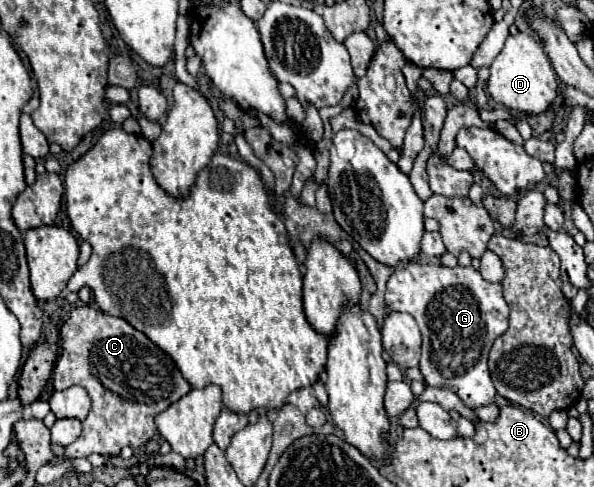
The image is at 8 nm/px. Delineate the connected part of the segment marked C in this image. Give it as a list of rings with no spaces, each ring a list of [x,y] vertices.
[[[83,305],[75,307],[69,313],[69,319],[61,327],[61,353],[53,369],[53,387],[57,391],[69,389],[73,385],[81,385],[89,391],[93,399],[93,409],[83,421],[83,431],[77,441],[65,447],[63,455],[55,455],[49,465],[59,465],[73,457],[89,457],[91,453],[99,455],[119,455],[123,447],[139,449],[155,435],[155,415],[165,411],[171,403],[179,401],[183,395],[191,391],[191,385],[185,381],[173,359],[161,351],[145,333],[131,327],[121,317],[105,315],[99,307]]]

